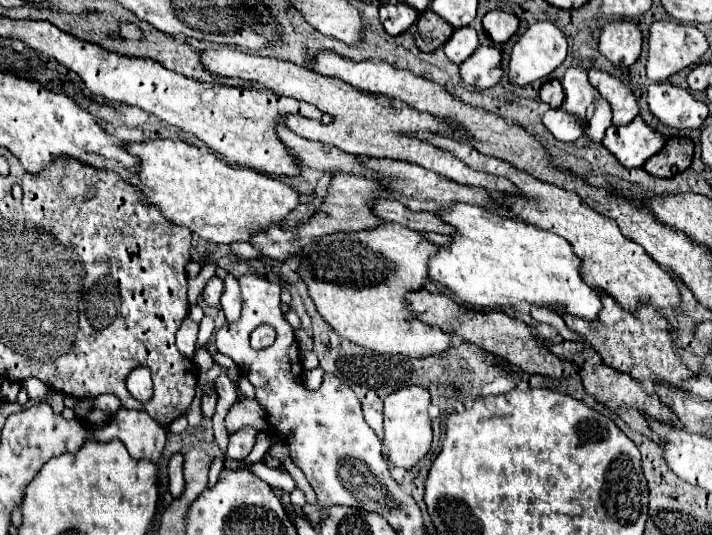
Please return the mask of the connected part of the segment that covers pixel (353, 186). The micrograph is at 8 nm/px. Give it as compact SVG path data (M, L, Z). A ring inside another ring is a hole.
M336 173L330 181L324 203L320 205L320 211L310 219L310 223L300 225L296 233L300 237L324 237L338 231L348 233L348 231L358 231L358 229L376 229L384 225L384 221L380 221L380 217L372 213L372 201L378 197L384 197L384 193L380 193L380 185L376 185L376 181L360 177L360 175Z

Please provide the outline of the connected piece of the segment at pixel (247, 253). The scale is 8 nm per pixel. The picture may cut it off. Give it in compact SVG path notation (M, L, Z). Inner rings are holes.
M232 243L232 251L238 257L246 257L246 259L264 259L264 255L260 255L260 249L252 249L252 245L248 243Z

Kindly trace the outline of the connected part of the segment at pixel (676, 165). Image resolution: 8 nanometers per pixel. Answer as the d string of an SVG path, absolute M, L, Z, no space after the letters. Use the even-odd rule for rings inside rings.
M672 137L660 153L644 163L644 169L654 177L674 177L692 163L694 143L688 137Z

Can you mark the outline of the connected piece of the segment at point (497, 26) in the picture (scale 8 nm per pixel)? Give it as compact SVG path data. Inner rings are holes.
M494 9L484 15L484 29L494 43L508 41L518 31L518 25L520 25L518 17L502 9Z

